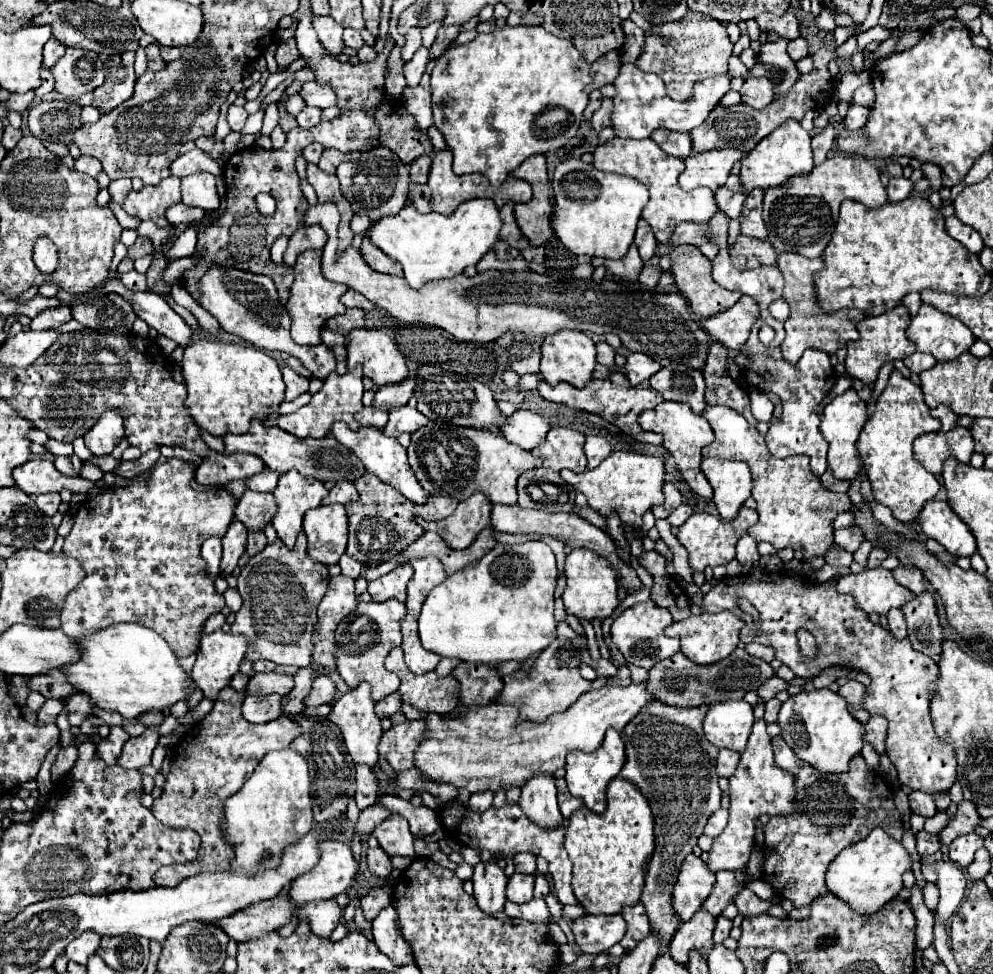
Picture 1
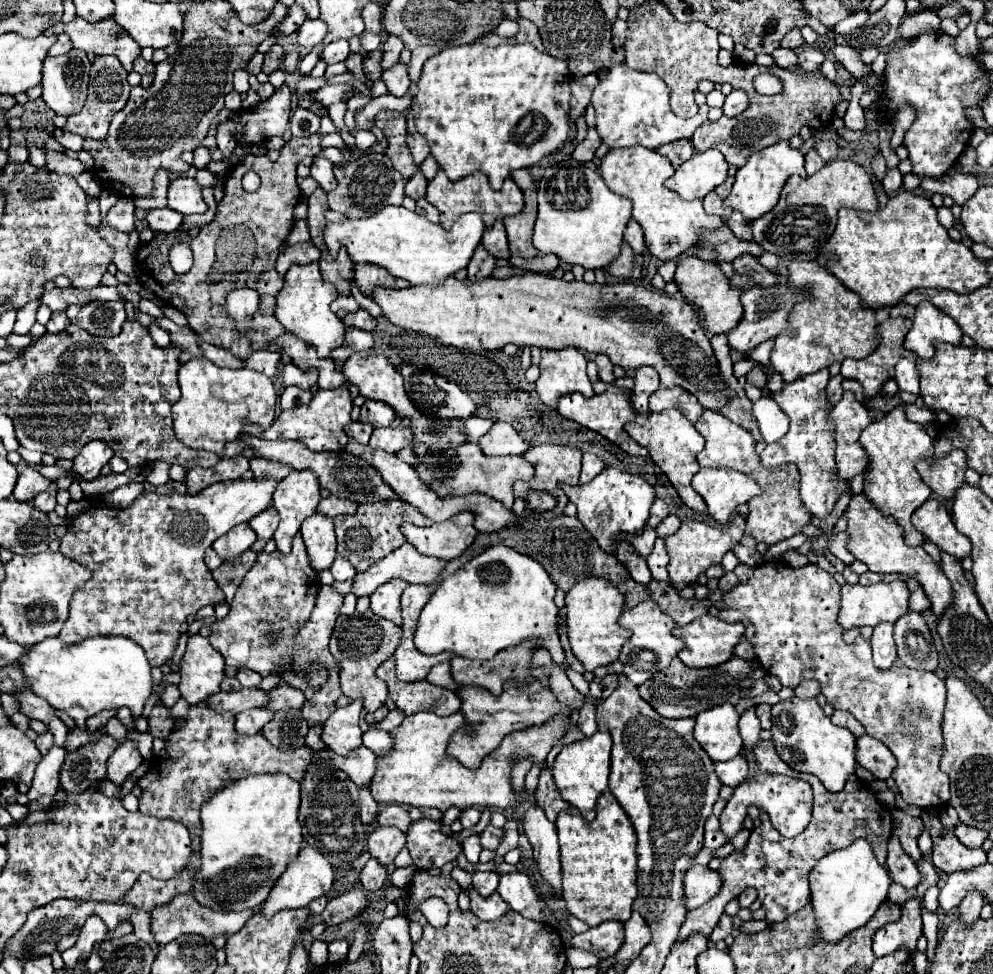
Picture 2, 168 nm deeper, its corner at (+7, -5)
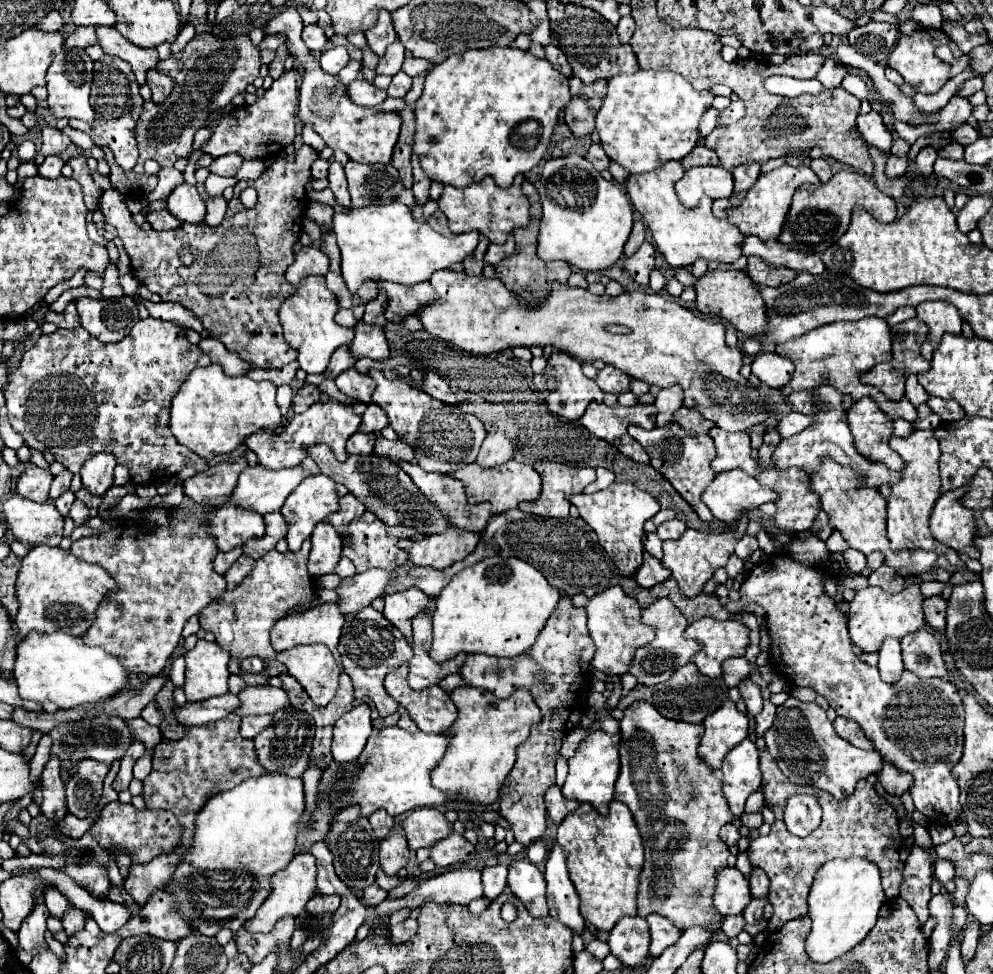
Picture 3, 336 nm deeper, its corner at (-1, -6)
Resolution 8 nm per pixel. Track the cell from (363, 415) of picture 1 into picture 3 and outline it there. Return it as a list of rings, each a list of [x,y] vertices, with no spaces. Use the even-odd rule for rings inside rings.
[[[356,432],[356,434],[350,436],[350,440],[346,444],[346,450],[348,450],[348,454],[372,454],[374,440],[376,440],[374,434]]]

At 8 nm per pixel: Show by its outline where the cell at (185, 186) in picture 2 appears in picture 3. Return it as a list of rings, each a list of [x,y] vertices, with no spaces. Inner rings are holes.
[[[180,184],[174,188],[174,192],[168,198],[166,208],[180,220],[180,222],[204,222],[204,214],[206,214],[206,204],[198,194],[196,186],[190,184]]]

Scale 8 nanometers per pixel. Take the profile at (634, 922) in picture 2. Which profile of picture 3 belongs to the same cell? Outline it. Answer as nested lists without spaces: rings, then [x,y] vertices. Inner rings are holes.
[[[648,914],[646,922],[650,926],[650,936],[652,936],[652,942],[650,942],[650,956],[652,958],[660,956],[682,934],[680,928],[676,928],[674,924],[670,924],[666,918],[662,918],[658,914]]]

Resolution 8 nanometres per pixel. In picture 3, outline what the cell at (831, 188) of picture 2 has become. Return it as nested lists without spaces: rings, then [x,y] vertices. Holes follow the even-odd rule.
[[[840,170],[826,184],[818,184],[818,186],[804,184],[796,190],[778,242],[786,244],[792,250],[800,250],[804,254],[822,254],[846,232],[850,212],[856,204],[864,206],[880,222],[896,220],[894,200],[884,192],[880,192],[874,180],[856,172]]]

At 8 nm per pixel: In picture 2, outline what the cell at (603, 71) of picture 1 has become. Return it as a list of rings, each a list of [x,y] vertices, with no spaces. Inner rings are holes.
[[[598,71],[598,73],[590,73],[590,75],[584,75],[584,77],[576,77],[570,85],[572,89],[572,99],[570,99],[570,111],[568,111],[568,117],[570,121],[576,121],[580,115],[586,113],[586,107],[590,105],[590,95],[592,95],[592,89],[600,83],[600,79],[604,77],[606,71]]]

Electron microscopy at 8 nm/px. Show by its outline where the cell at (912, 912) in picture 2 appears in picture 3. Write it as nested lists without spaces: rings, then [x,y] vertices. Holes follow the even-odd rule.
[[[918,844],[912,846],[910,856],[904,868],[904,882],[900,886],[900,896],[912,906],[918,916],[920,926],[928,920],[928,902],[932,898],[932,850],[926,850]]]

